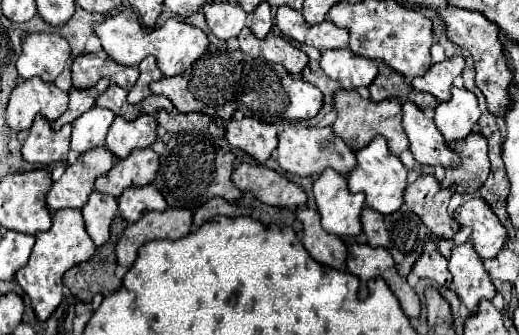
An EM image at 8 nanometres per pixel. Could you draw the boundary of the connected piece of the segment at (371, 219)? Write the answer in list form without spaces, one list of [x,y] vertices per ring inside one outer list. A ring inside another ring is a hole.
[[[367,207],[361,213],[361,223],[363,223],[363,233],[367,237],[367,243],[371,247],[385,247],[391,253],[399,275],[407,277],[413,263],[421,257],[423,245],[427,243],[427,227],[423,225],[423,221],[411,211],[397,211],[391,215],[381,215],[379,211]]]

